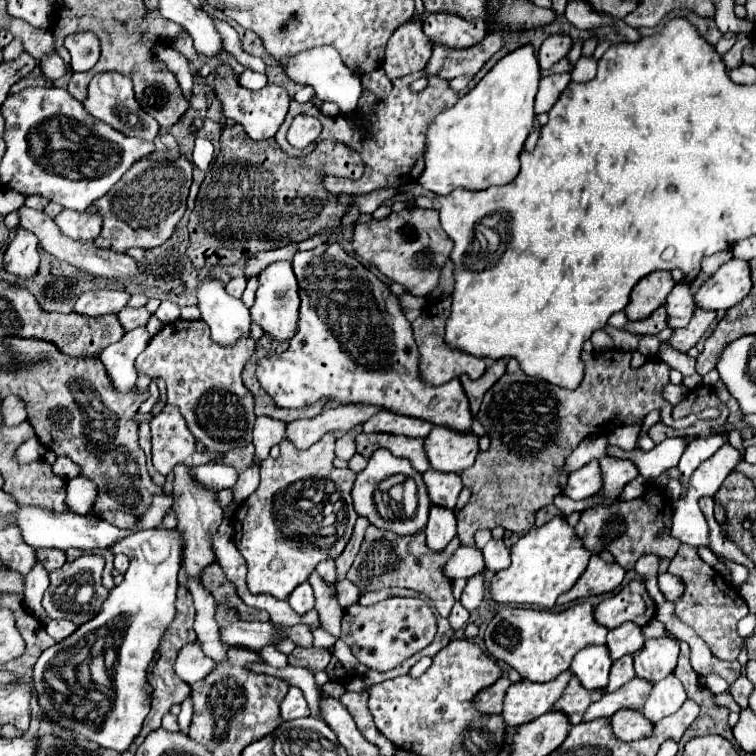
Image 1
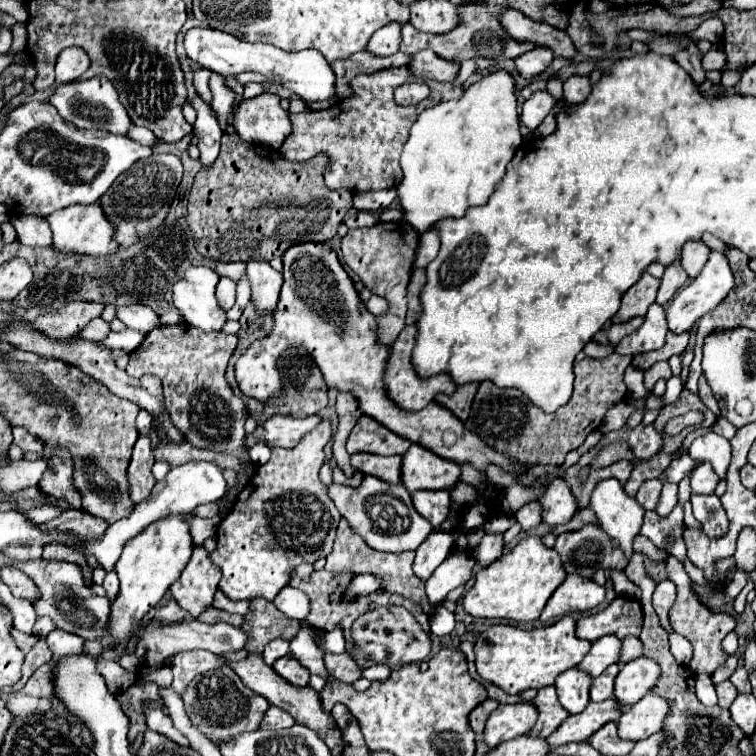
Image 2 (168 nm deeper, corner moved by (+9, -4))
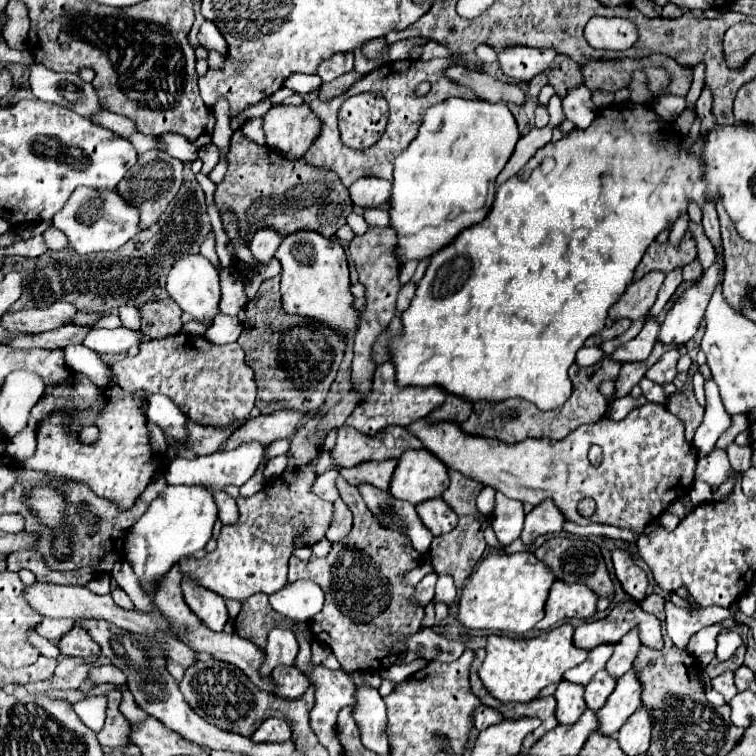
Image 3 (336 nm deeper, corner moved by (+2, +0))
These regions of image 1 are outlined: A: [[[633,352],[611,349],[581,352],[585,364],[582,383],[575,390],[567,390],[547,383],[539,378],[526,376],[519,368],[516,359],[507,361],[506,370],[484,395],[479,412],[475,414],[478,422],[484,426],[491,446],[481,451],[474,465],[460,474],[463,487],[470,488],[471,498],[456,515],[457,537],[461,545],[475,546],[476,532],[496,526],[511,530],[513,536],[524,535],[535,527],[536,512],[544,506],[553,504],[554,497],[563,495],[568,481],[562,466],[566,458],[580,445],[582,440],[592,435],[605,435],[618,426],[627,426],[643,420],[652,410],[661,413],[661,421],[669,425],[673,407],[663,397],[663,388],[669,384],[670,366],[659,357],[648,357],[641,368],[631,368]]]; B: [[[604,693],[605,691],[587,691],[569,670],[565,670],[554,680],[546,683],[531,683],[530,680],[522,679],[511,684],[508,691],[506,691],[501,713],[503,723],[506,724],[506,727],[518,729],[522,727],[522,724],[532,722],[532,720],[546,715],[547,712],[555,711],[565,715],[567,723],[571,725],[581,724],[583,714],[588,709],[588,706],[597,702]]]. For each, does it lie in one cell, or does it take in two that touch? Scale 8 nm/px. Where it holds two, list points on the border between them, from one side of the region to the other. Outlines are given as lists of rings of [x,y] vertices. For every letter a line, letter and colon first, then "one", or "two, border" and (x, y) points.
A: one
B: two, border (572, 675), (553, 704), (552, 710)

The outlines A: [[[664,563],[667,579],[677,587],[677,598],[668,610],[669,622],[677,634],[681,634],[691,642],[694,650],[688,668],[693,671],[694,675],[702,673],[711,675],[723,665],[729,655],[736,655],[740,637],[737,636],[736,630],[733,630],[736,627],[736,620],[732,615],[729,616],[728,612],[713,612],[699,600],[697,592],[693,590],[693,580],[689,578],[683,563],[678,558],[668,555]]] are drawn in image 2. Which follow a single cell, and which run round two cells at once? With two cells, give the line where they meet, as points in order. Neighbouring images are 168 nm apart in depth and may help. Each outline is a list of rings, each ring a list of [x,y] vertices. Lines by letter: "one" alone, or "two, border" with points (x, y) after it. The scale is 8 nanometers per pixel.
A: two, border (732, 629), (721, 640), (721, 648), (730, 654)

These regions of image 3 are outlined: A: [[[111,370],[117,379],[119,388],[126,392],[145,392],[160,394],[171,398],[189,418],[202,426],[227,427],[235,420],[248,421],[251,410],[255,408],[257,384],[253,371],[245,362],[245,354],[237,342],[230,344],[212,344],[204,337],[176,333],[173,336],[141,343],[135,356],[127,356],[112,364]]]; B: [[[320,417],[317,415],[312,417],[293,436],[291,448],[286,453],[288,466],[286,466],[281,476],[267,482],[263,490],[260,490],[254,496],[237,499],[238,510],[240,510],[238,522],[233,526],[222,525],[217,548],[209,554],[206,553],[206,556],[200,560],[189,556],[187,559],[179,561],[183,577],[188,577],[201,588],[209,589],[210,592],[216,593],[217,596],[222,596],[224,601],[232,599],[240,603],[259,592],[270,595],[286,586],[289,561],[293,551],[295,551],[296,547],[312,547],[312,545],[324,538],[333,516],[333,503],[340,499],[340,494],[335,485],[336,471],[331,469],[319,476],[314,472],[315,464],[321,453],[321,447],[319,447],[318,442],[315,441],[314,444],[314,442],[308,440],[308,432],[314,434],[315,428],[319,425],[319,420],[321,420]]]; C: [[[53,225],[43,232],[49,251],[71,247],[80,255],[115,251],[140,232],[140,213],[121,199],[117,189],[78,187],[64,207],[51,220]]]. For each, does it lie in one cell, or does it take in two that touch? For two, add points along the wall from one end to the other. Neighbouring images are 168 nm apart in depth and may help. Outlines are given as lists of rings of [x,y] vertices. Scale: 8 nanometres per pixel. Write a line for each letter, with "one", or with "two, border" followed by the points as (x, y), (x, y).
A: one
B: two, border (316, 475), (310, 486), (311, 490), (320, 498), (332, 503)
C: two, border (52, 225), (67, 238), (69, 246)

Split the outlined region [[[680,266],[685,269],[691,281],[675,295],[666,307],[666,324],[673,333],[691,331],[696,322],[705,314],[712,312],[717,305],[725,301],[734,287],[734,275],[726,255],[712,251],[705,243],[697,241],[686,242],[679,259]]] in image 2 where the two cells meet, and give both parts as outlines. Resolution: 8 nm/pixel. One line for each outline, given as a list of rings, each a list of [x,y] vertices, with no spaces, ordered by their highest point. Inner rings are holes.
[[[689,241],[684,244],[679,261],[680,266],[685,269],[691,280],[695,279],[703,271],[703,267],[707,264],[711,251],[702,242]]]
[[[711,251],[707,264],[699,276],[692,279],[675,295],[666,307],[666,324],[668,330],[673,333],[691,331],[696,322],[700,321],[705,314],[712,312],[717,305],[725,301],[734,287],[734,275],[726,255],[721,252]]]

